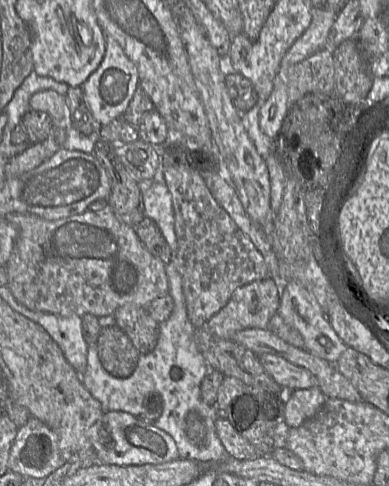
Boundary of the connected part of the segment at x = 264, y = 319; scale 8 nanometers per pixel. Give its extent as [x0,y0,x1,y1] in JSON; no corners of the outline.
[205,277,281,339]

